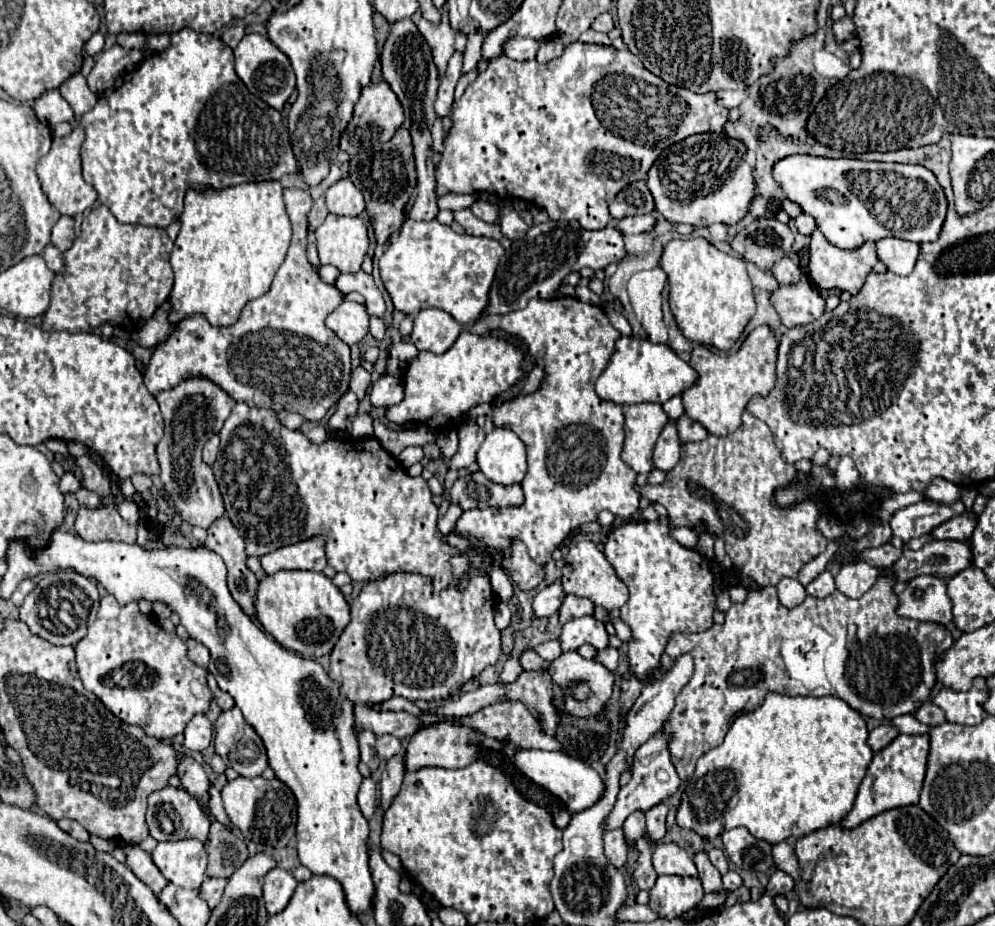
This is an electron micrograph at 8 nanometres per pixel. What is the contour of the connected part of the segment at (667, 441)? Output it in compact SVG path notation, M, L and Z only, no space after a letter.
M668 421L654 447L654 465L658 469L670 471L678 463L678 459L680 459L680 439L676 431L676 423Z

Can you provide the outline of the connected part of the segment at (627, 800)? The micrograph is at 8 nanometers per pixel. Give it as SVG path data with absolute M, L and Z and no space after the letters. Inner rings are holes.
M660 731L658 735L654 735L654 739L650 739L650 743L644 743L636 755L634 755L634 767L632 767L632 779L626 787L620 789L618 793L618 803L614 805L614 811L610 813L610 819L606 821L606 829L616 829L622 827L624 819L634 813L634 811L648 811L650 807L658 805L660 801L666 801L670 795L676 793L678 785L680 785L680 777L672 765L670 759L670 735L664 731Z

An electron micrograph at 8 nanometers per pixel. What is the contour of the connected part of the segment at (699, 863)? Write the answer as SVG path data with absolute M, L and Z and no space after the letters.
M696 853L694 863L696 863L696 867L698 867L698 877L700 877L706 893L720 893L720 891L724 891L722 875L720 875L720 871L718 871L716 867L712 867L712 863L706 859L706 853Z

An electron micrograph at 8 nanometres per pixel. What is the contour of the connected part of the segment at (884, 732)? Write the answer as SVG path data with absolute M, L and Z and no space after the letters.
M880 725L880 727L876 727L874 731L870 731L870 735L868 735L868 745L870 745L870 749L876 753L876 751L880 751L882 747L886 747L896 735L898 735L898 731L896 731L892 725Z

